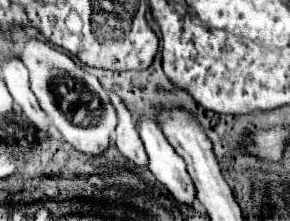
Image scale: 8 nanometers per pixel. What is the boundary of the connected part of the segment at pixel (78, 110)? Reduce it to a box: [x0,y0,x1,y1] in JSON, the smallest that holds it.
[22,40,116,158]

